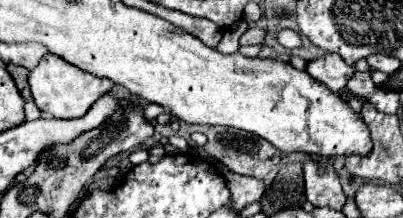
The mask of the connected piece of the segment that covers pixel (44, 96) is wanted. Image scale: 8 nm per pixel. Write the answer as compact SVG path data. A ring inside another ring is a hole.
M46 53L42 57L38 67L30 71L28 83L30 83L32 97L34 97L34 103L38 105L38 109L46 117L56 117L56 119L82 117L102 95L110 93L110 89L114 87L112 81L96 77L92 73L86 73L86 71L78 69L76 65L70 65L68 61L64 61L62 57L54 55L54 53Z

